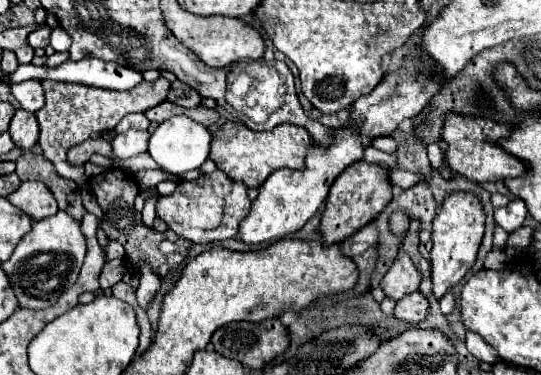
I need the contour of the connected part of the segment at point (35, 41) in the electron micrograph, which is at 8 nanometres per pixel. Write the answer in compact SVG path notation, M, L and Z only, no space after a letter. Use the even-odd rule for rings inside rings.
M44 26L44 28L38 28L38 30L30 32L28 42L30 42L30 46L32 46L32 48L46 48L46 46L50 44L50 42L48 42L48 38L50 38L50 28L48 28L48 26Z

